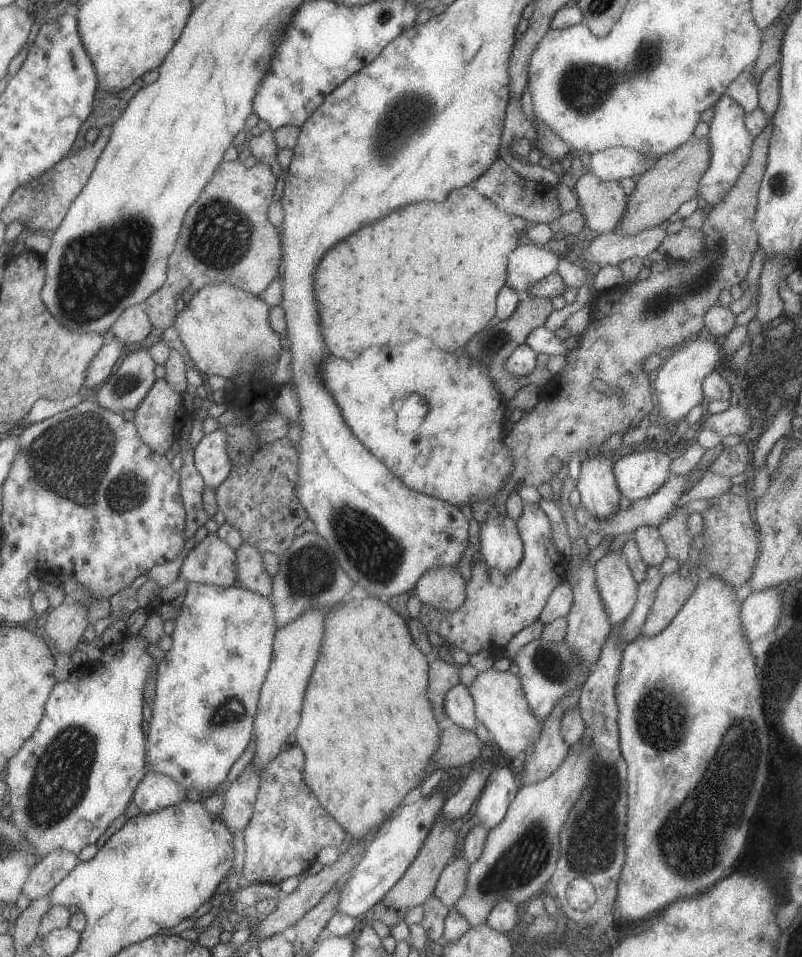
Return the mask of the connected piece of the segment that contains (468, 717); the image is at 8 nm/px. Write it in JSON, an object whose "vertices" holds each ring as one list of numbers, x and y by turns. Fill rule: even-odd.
{"vertices":[[461,682,445,694,445,711,453,723,463,729,474,731,480,723,470,689]]}

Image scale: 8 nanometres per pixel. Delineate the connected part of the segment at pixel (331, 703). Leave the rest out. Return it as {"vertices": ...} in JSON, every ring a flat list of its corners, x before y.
{"vertices":[[369,596,365,599,350,599,327,610,323,645,320,649,319,659,316,662,312,676,308,681,306,694,301,710,301,721,295,730,296,742,305,754,304,782,314,791,320,804,334,817,334,820,347,832,347,836,356,841,366,837,372,830,381,829,398,808,406,794,418,786,422,786,426,778,435,771,433,756,439,747,440,729,435,717,433,706,428,696,429,663,428,658,421,648,414,642,409,624,392,607,376,597]]}

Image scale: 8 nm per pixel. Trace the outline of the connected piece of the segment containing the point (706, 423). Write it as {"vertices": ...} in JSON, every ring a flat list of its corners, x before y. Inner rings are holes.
{"vertices":[[734,401,727,410,716,414,706,414,698,425,700,429,717,432,721,437,730,434,742,435,748,431,751,422,745,406]]}

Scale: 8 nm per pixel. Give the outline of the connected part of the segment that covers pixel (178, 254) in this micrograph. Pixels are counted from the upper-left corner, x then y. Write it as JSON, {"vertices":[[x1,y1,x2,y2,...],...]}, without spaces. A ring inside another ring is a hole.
{"vertices":[[240,158,235,161,223,160,218,165,212,180,204,187,198,200,187,210,178,236,178,244,169,256,166,282,144,303,144,310,154,327,166,330,173,326,176,297,178,294,182,295,185,288,190,288,194,294,206,285,232,283,243,291,262,296,279,274,283,255,278,230,274,230,274,225,268,219,268,208,274,198,276,182,278,177,274,176,270,165,264,163,258,162,247,168]]}

